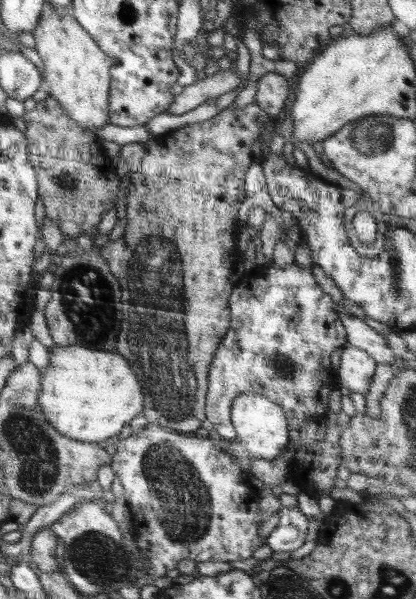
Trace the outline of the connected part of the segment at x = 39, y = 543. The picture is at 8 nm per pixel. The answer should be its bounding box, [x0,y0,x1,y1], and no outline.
[30,526,62,572]

